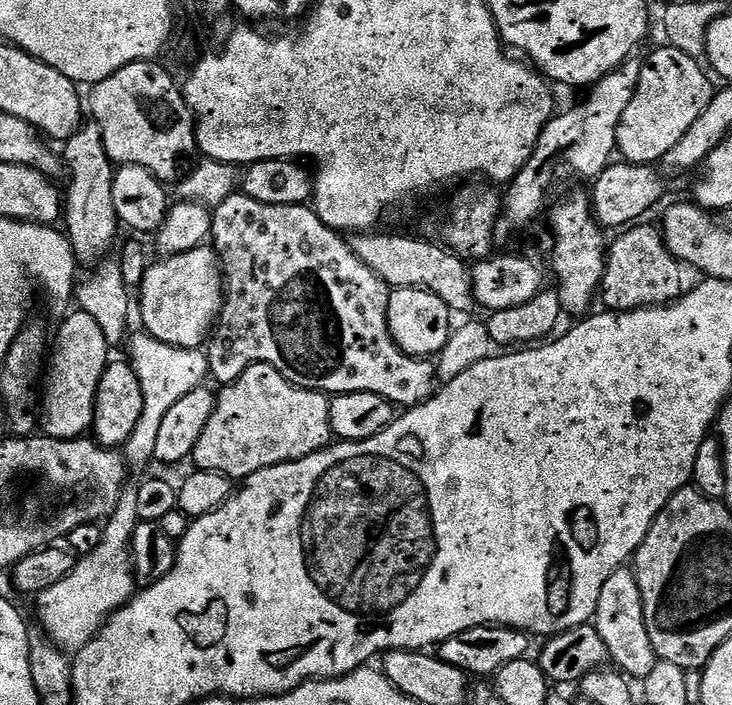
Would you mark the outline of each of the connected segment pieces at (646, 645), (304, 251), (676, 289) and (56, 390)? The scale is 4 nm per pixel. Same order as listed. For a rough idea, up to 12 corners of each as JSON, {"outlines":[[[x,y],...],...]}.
{"outlines":[[[631,567],[598,597],[594,625],[611,661],[632,678],[658,657]],[[235,194],[211,239],[217,385],[405,409],[437,365],[390,334],[394,295],[303,204]],[[640,222],[607,249],[598,291],[611,312],[672,303],[683,265]],[[71,312],[54,332],[42,388],[42,432],[91,429],[110,345]]]}

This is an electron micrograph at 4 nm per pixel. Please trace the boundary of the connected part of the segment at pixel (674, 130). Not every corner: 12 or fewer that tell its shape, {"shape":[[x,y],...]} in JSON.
{"shape":[[699,59],[641,63],[618,122],[627,163],[659,165],[710,106]]}

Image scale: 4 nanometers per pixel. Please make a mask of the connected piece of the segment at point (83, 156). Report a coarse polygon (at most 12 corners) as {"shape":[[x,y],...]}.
{"shape":[[85,122],[63,145],[72,181],[62,224],[77,265],[99,265],[122,232],[114,165]]}

